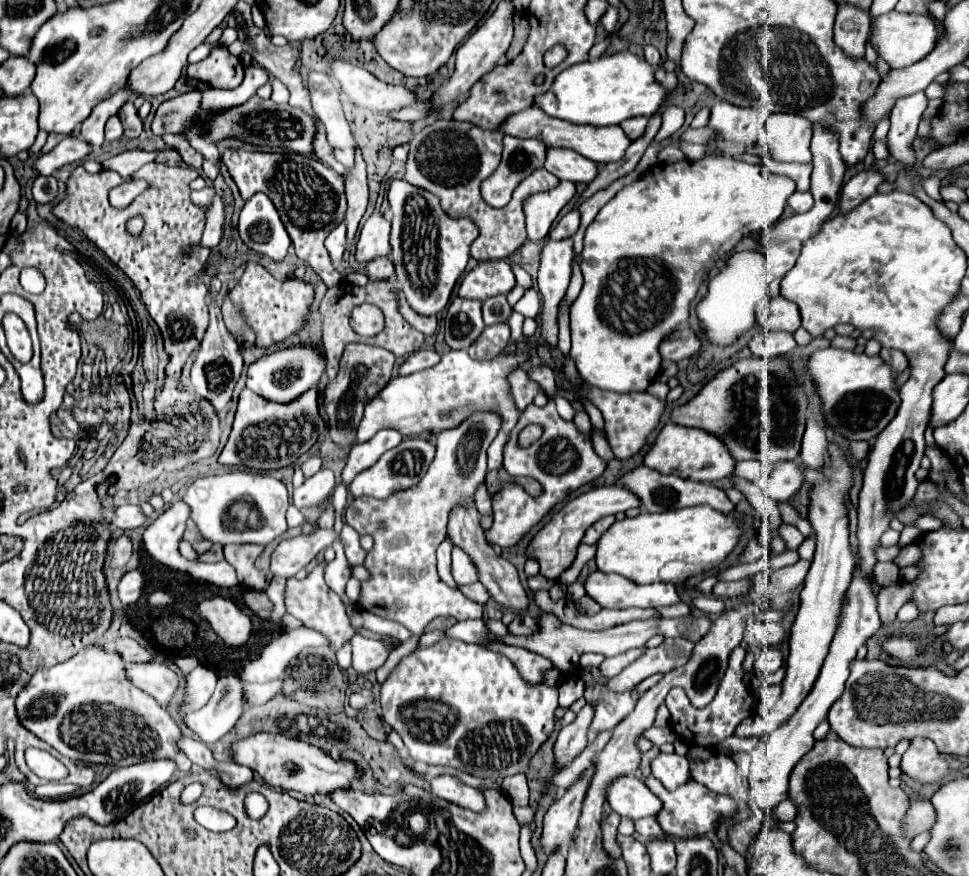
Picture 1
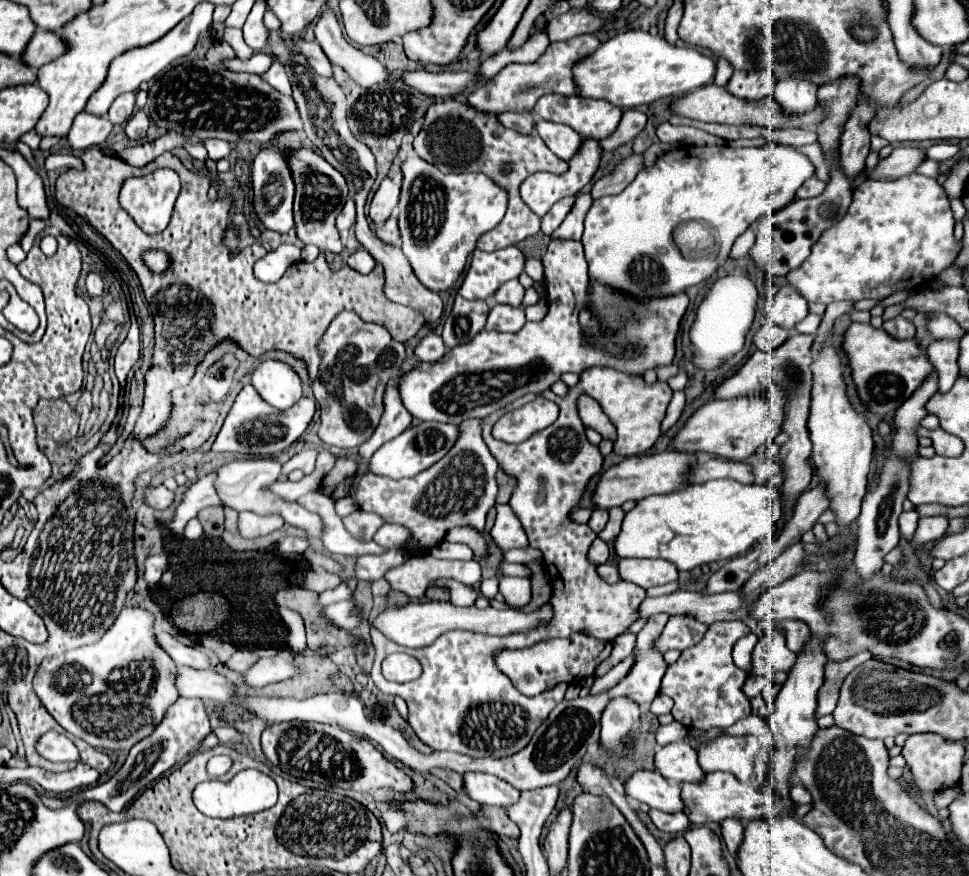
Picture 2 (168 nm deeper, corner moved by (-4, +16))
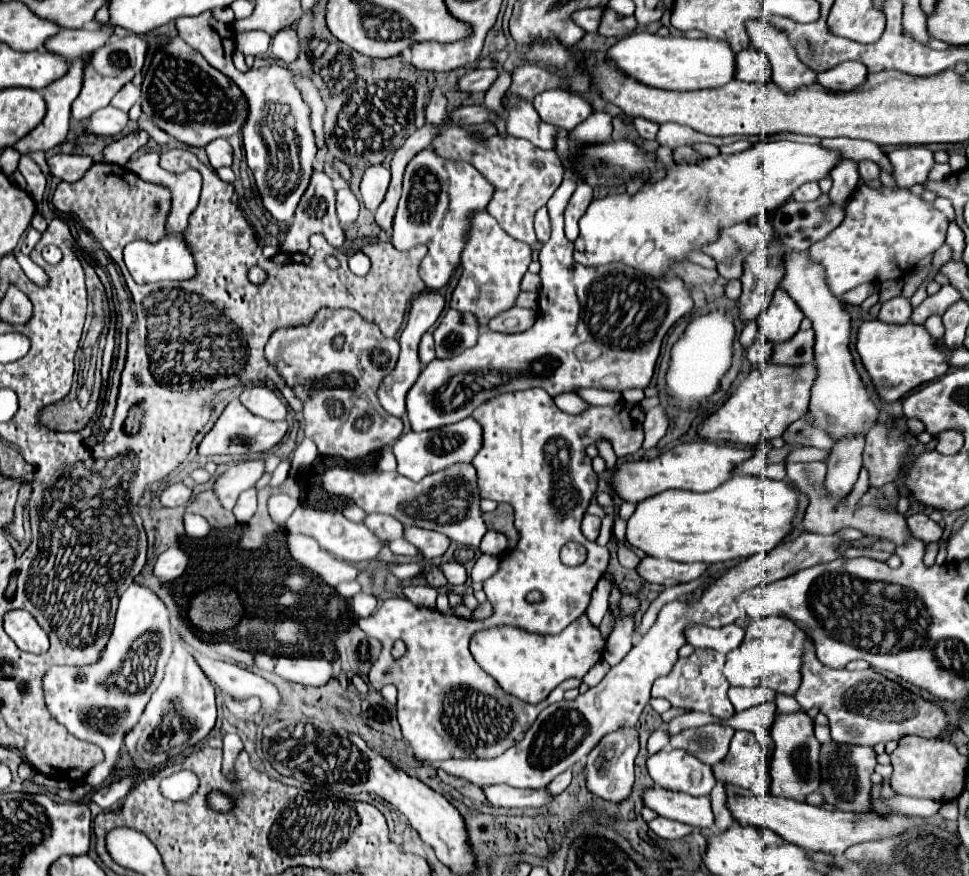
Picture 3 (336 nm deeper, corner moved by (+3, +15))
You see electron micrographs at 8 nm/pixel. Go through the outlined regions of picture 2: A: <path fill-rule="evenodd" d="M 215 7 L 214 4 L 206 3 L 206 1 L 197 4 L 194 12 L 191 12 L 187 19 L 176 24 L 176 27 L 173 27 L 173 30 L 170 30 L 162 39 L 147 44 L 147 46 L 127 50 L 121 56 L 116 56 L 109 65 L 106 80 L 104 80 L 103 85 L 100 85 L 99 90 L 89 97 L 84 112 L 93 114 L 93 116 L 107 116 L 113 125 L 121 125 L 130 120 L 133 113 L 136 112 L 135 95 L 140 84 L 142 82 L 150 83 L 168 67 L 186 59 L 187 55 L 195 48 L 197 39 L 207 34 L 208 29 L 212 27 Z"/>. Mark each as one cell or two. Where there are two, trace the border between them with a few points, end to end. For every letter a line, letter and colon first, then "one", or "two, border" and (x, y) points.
A: two, border (135, 92), (127, 91), (122, 93), (109, 106), (107, 115)

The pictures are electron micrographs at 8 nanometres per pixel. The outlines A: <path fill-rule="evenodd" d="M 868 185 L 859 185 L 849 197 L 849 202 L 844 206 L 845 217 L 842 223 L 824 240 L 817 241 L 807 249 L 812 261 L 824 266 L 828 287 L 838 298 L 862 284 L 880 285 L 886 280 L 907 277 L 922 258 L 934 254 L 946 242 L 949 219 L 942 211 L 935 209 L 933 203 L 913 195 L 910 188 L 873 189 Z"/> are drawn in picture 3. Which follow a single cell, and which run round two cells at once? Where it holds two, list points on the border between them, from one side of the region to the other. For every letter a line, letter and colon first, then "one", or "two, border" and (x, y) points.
A: one

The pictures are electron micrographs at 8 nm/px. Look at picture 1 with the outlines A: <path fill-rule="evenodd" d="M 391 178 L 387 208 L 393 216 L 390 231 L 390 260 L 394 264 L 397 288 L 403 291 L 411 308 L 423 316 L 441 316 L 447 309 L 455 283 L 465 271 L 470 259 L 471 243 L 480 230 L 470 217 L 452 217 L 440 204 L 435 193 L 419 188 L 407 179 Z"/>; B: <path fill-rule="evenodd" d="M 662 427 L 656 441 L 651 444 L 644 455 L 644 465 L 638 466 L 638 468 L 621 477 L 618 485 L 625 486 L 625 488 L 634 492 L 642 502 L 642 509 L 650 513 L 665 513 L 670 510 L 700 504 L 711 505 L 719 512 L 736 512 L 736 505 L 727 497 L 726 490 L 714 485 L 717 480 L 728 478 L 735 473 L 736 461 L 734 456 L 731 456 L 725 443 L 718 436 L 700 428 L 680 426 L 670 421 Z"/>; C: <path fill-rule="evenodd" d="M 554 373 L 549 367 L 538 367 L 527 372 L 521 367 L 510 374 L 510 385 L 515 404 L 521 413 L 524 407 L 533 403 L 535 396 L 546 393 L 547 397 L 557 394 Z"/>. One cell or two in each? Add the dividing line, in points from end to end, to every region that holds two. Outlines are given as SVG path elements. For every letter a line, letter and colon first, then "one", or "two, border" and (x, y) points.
A: one
B: two, border (643, 465), (666, 474), (673, 473), (696, 481), (713, 483)
C: two, border (528, 372), (528, 375), (539, 384), (544, 392)

